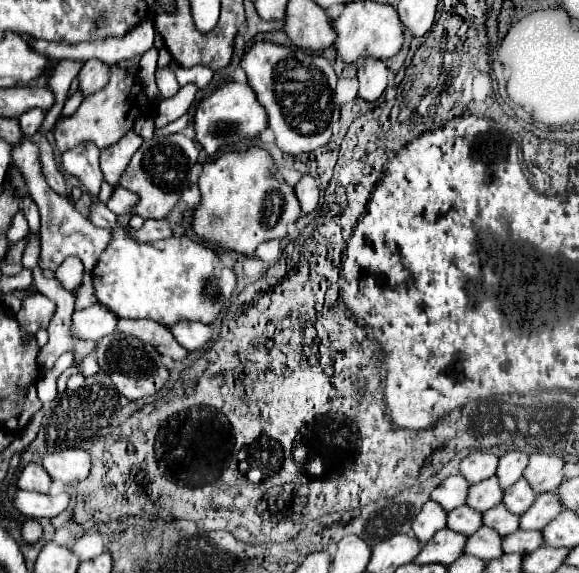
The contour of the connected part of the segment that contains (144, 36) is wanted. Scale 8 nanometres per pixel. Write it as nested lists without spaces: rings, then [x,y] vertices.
[[[145,19],[141,27],[135,27],[135,31],[129,31],[125,37],[115,39],[99,39],[99,41],[89,41],[89,43],[49,43],[41,39],[29,39],[35,51],[47,55],[53,61],[61,59],[73,59],[73,61],[89,61],[89,59],[99,59],[107,65],[115,65],[123,59],[131,59],[135,55],[143,55],[149,47],[153,47],[153,19]]]

